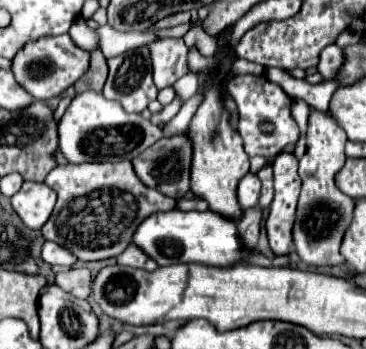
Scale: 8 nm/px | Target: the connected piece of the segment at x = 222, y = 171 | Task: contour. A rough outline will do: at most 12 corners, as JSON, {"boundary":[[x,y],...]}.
{"boundary":[[194,48],[206,98],[190,122],[190,190],[212,212],[238,220],[236,188],[250,170],[220,96],[224,60]]}

